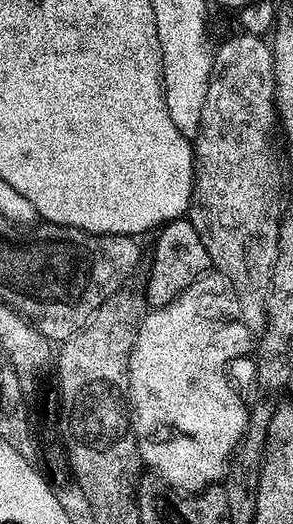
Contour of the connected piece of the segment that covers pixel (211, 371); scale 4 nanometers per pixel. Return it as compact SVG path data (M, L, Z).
M210 271L201 277L195 283L191 283L191 287L187 287L187 291L183 291L171 303L154 308L152 311L146 312L145 316L141 318L141 326L137 332L137 338L133 344L131 351L131 359L129 360L129 392L131 394L131 424L133 427L133 434L137 436L137 450L141 452L142 462L146 466L149 465L154 474L160 477L162 482L170 490L180 491L186 495L192 495L205 490L222 480L227 472L227 466L235 452L240 446L244 436L245 428L249 425L249 409L247 405L241 402L241 397L235 390L229 386L229 377L225 374L225 368L228 367L229 361L233 361L236 357L241 357L245 352L252 350L255 345L254 334L249 332L249 328L240 321L229 317L220 317L219 314L209 314L205 310L205 305L200 301L200 297L213 297L216 293L226 292L227 282L220 273Z

